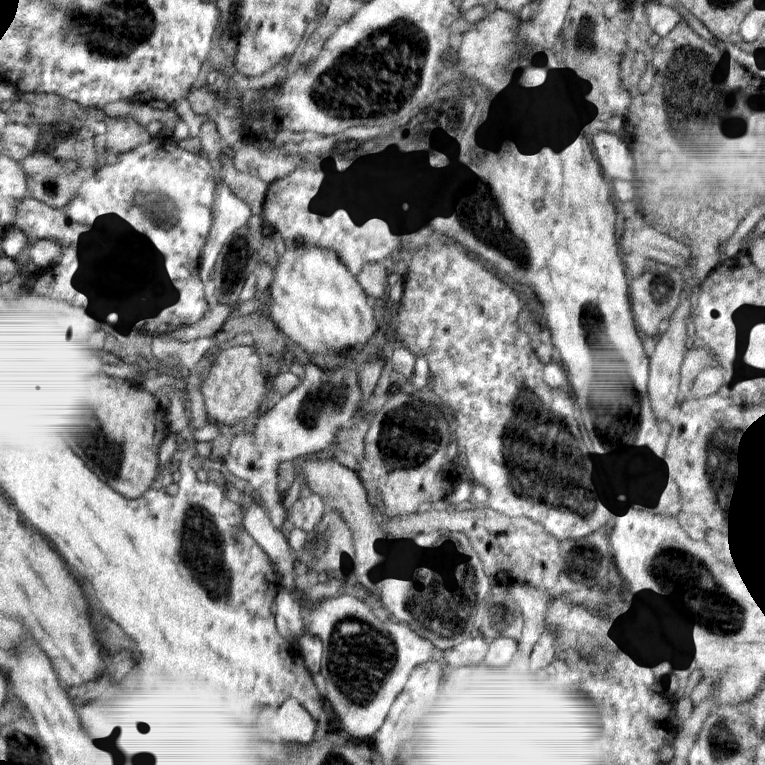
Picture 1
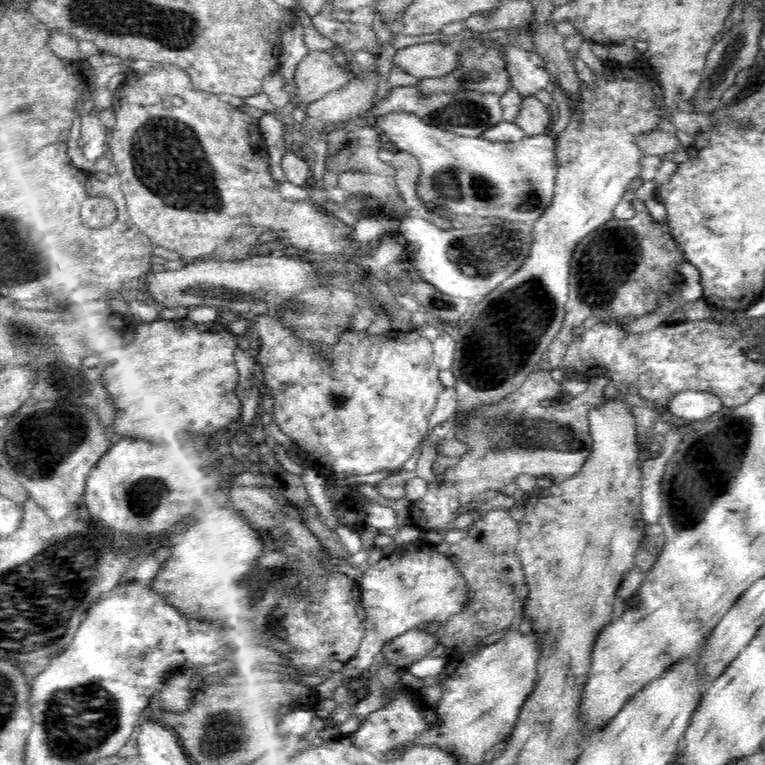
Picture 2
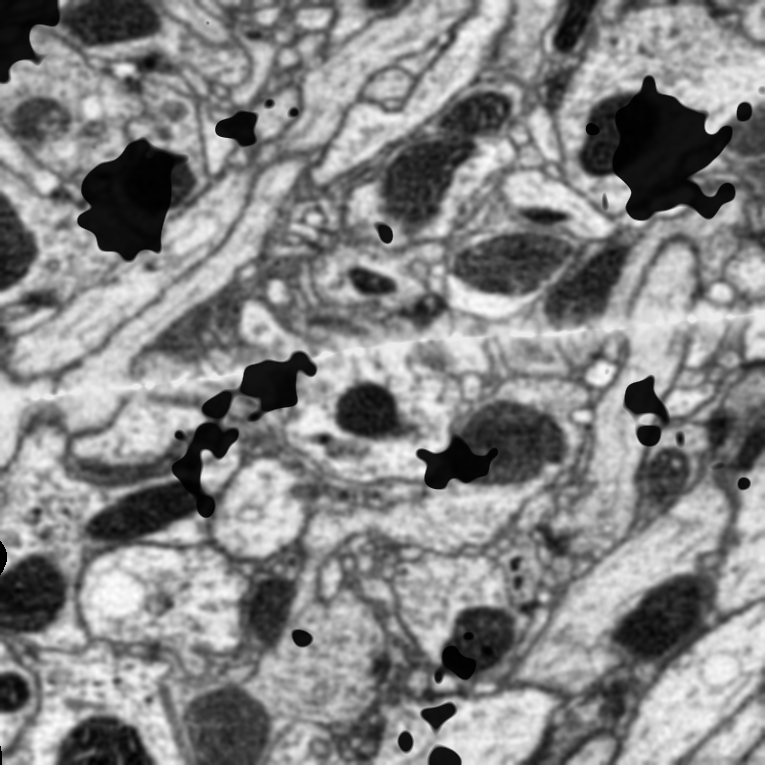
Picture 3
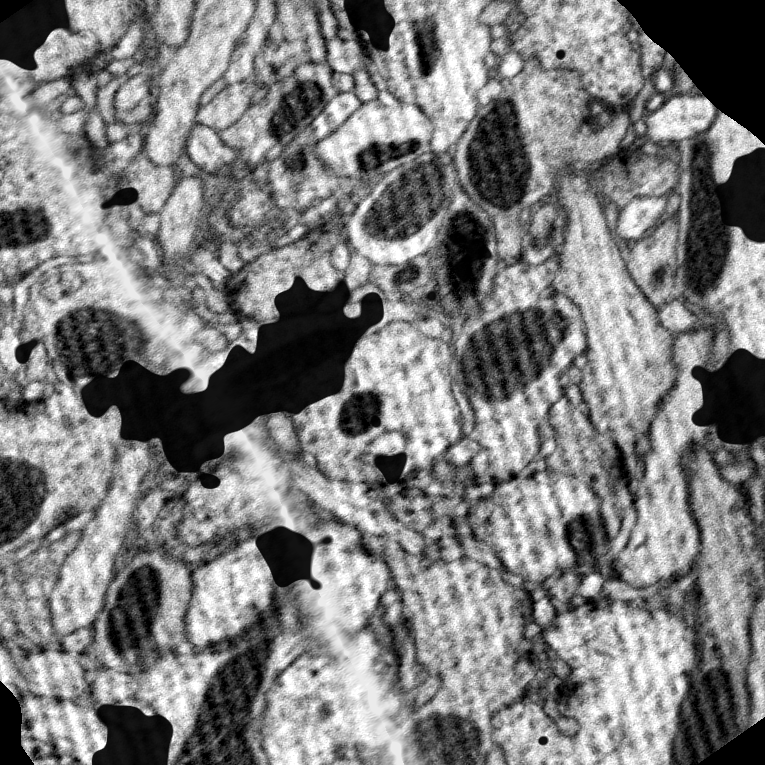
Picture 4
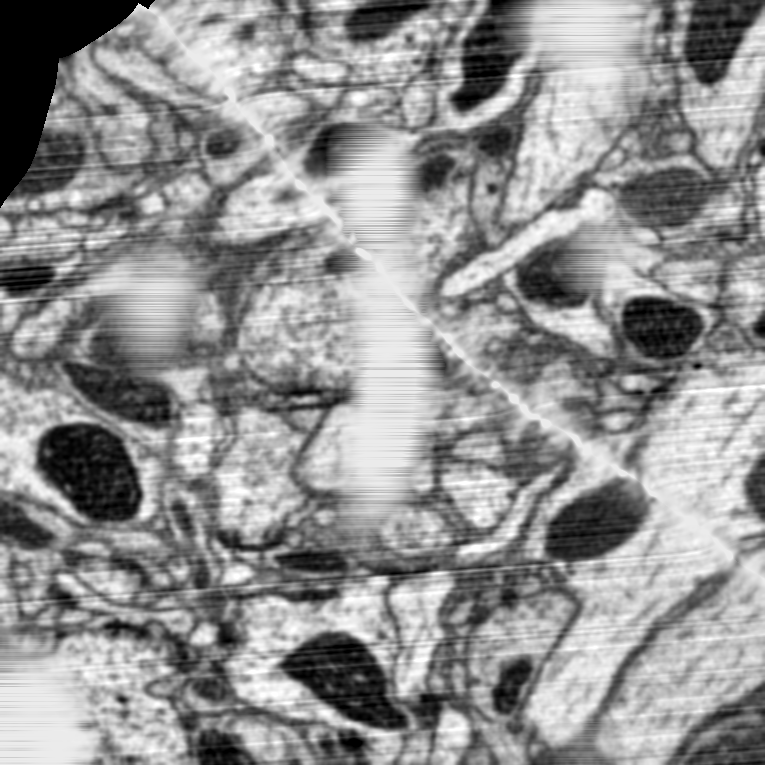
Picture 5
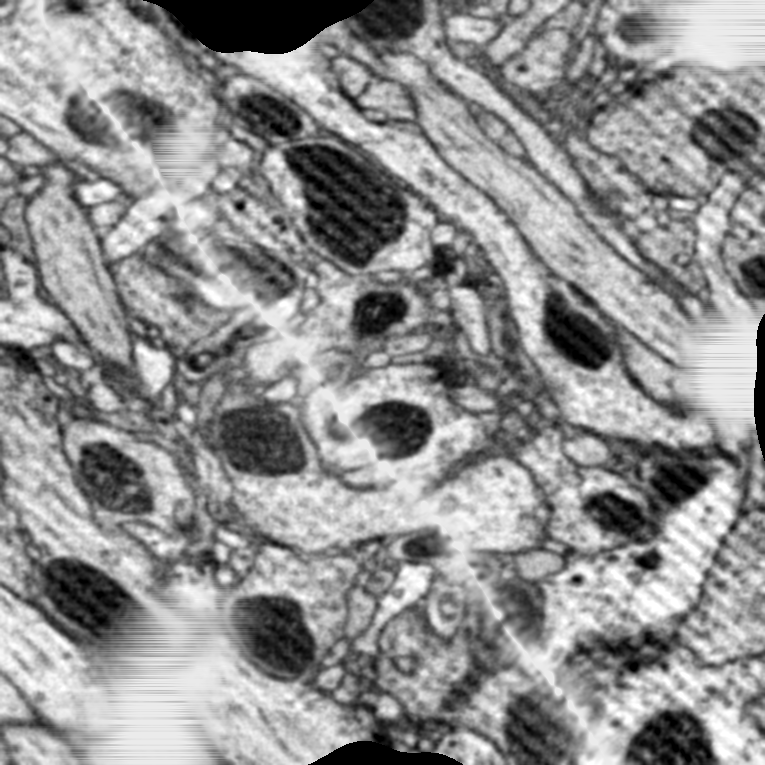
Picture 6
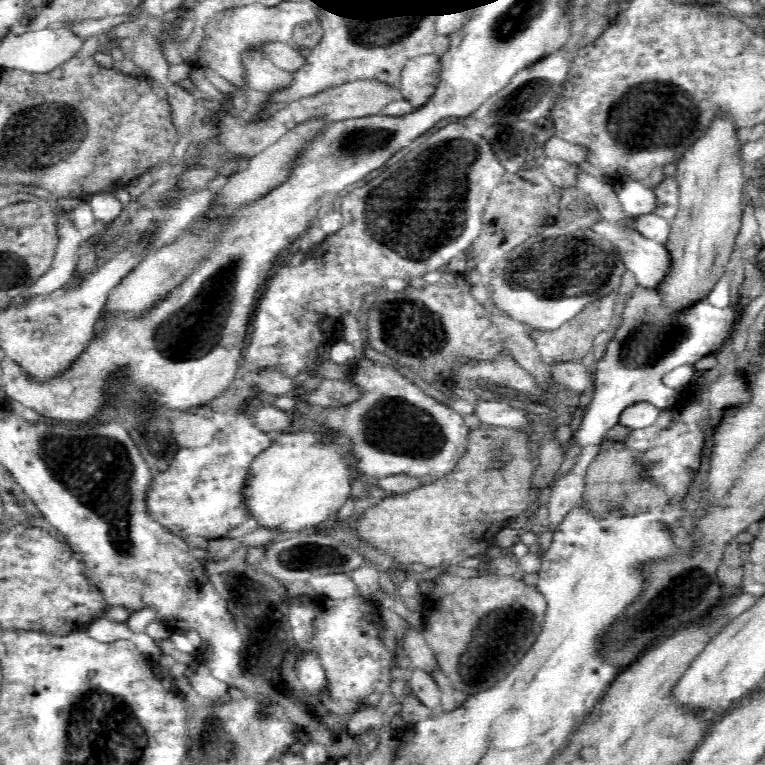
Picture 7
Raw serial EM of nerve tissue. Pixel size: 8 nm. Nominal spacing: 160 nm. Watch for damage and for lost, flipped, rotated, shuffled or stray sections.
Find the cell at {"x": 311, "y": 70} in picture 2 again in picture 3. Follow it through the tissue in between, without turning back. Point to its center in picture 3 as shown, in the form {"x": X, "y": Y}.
{"x": 269, "y": 118}

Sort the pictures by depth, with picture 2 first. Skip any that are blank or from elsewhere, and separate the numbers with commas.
2, 4, 3, 6, 7, 1, 5

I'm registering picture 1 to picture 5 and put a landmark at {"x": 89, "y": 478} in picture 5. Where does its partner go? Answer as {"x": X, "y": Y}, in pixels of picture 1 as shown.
{"x": 368, "y": 70}

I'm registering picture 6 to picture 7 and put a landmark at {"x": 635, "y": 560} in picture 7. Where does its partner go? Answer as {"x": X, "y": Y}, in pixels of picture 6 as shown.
{"x": 122, "y": 551}

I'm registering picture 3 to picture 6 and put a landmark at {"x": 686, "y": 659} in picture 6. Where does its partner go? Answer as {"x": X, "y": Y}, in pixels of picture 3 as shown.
{"x": 92, "y": 649}

